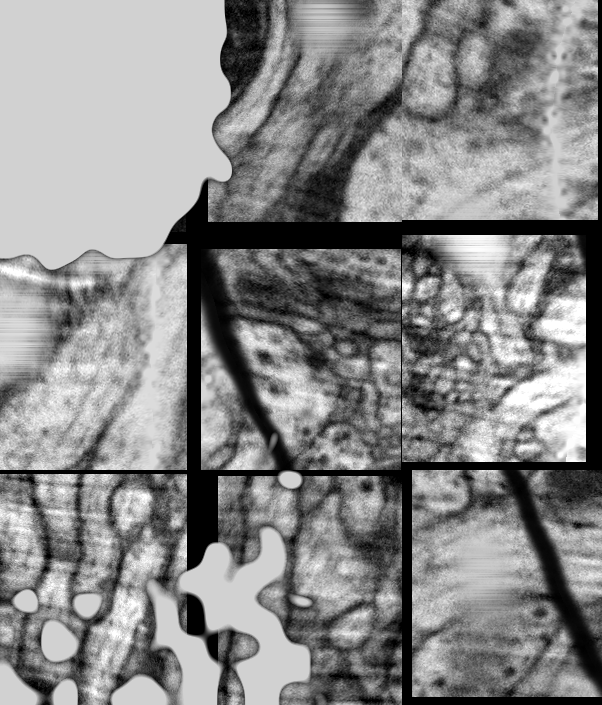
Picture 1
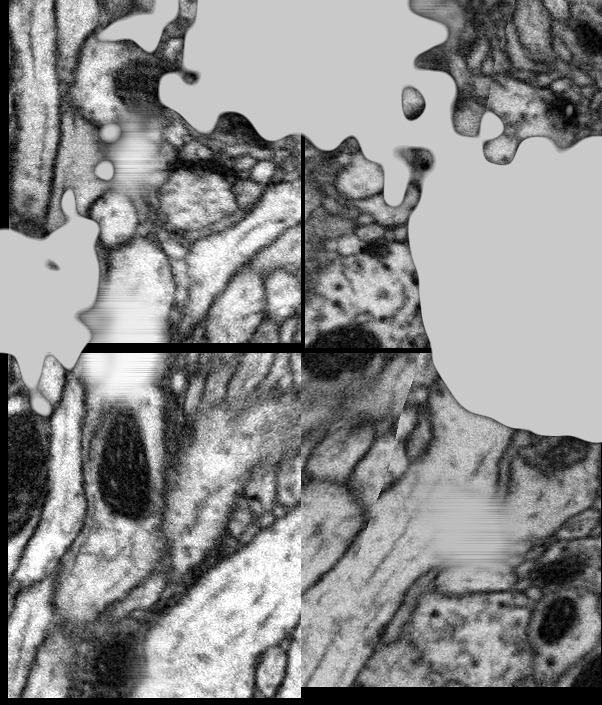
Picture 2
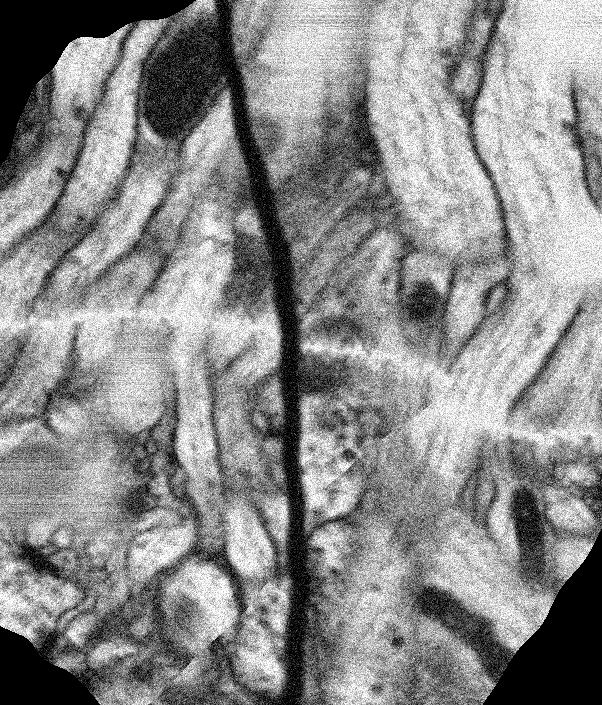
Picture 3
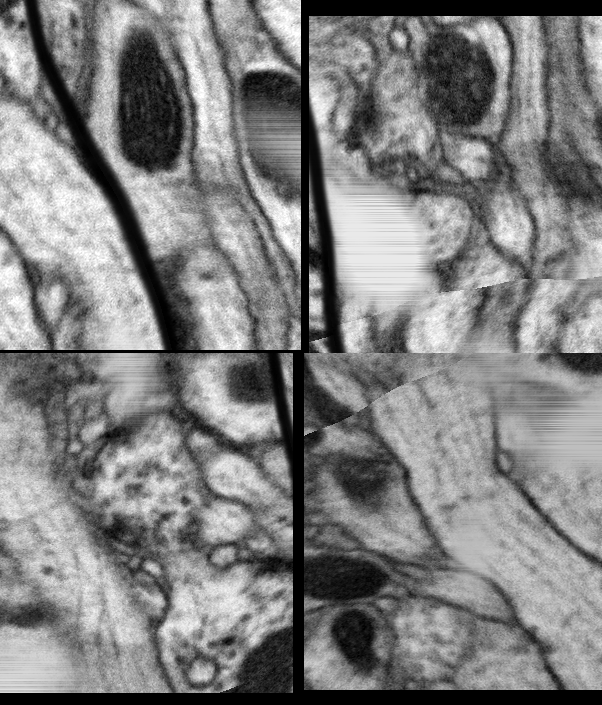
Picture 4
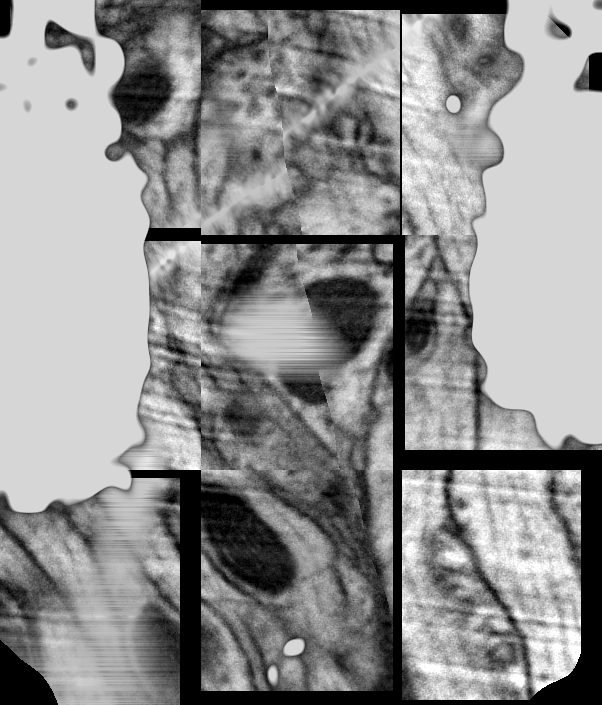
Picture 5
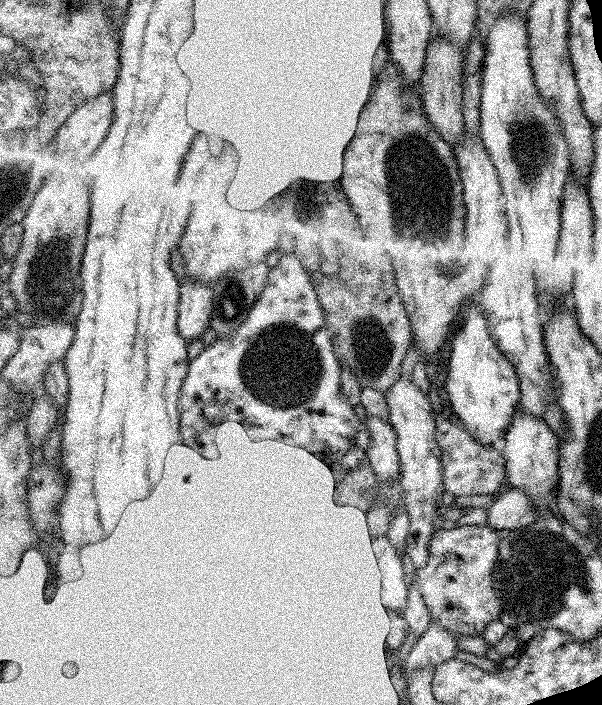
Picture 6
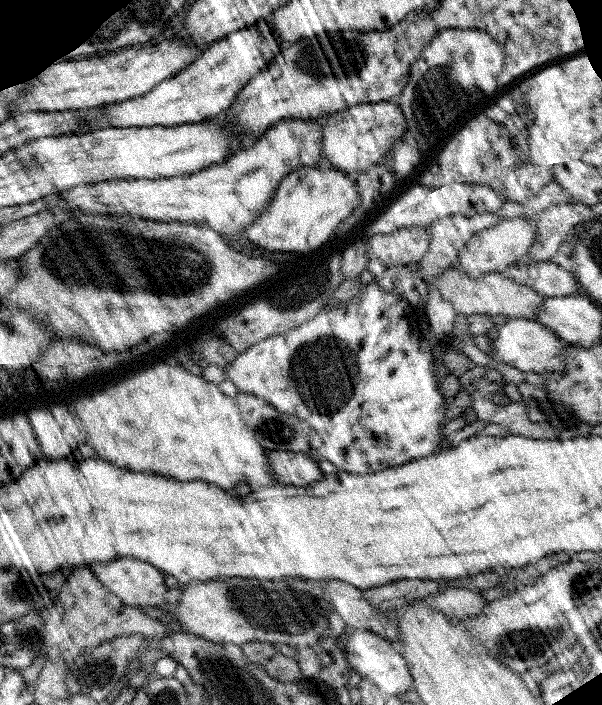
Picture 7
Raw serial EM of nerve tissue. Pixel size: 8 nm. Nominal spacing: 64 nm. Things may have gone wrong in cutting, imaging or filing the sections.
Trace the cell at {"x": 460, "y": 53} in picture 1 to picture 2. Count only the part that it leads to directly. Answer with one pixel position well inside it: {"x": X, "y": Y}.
{"x": 284, "y": 293}

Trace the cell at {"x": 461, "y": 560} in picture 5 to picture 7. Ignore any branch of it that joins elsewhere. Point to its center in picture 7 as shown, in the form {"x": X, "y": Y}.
{"x": 53, "y": 425}

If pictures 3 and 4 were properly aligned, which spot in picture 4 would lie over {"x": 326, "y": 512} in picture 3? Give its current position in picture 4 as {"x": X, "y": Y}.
{"x": 170, "y": 621}

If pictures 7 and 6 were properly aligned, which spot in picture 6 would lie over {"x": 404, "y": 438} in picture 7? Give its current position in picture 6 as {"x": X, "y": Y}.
{"x": 208, "y": 439}

